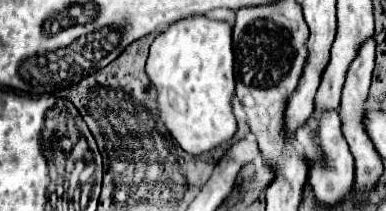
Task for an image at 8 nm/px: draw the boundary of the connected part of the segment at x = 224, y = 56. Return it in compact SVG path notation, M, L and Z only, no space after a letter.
M192 16L170 24L152 42L146 72L158 90L160 118L186 152L198 156L234 136L234 54L232 28L226 22Z

